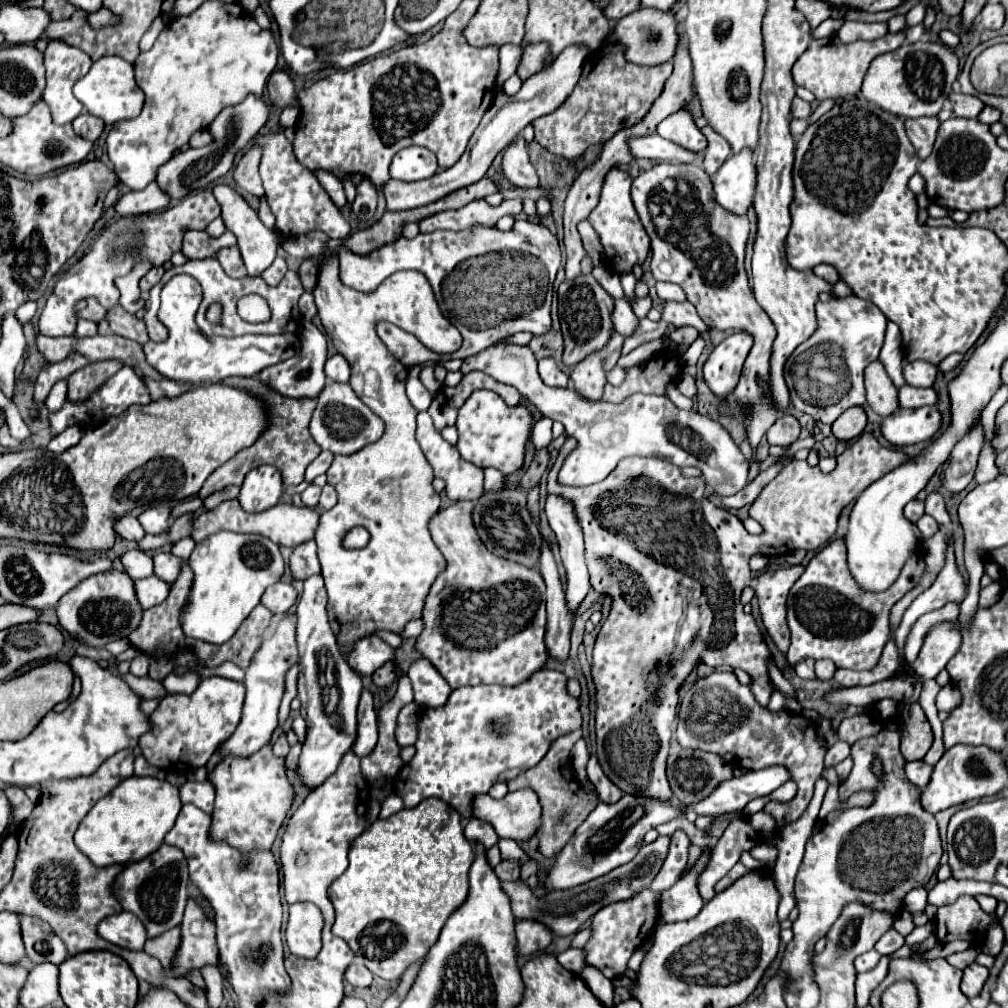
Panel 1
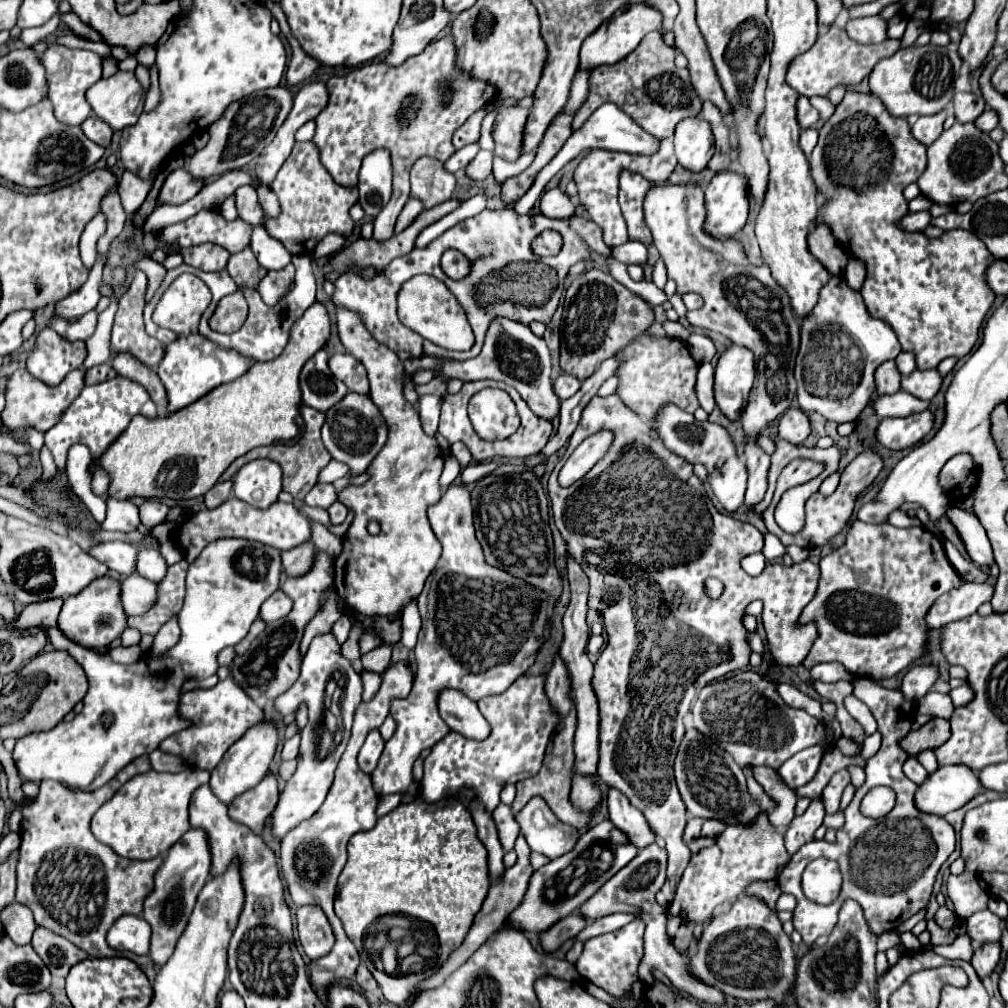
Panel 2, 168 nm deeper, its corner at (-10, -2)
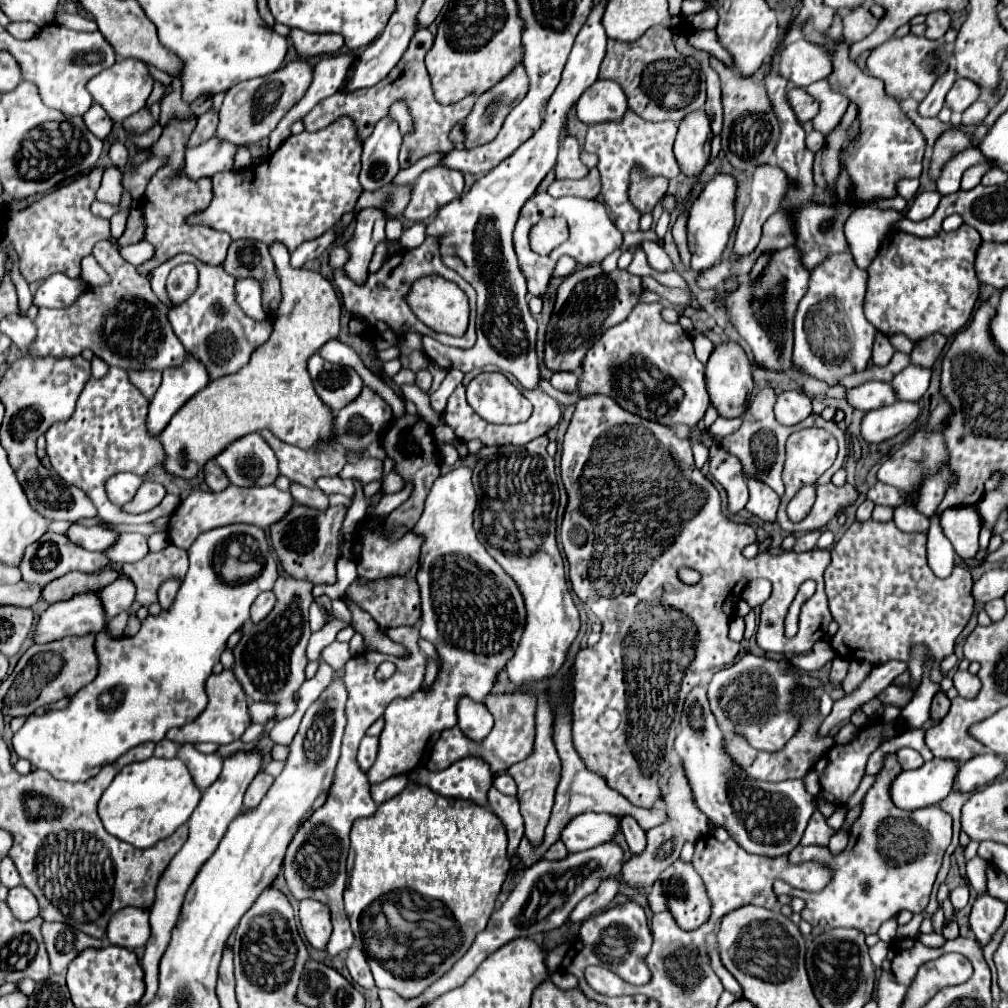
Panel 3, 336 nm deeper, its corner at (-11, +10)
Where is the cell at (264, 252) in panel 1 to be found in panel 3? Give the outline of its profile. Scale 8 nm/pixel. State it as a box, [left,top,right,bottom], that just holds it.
[158,241,340,479]

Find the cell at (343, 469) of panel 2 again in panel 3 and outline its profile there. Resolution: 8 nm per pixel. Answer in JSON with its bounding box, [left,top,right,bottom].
[338,455,382,485]

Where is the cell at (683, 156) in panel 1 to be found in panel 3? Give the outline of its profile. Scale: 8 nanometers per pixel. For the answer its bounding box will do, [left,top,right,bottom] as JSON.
[576,81,628,125]

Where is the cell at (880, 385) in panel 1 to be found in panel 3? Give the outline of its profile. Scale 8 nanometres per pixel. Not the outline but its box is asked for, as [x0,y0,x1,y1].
[872,335,894,367]

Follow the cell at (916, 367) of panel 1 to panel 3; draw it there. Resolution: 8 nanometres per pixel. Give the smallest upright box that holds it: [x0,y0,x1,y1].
[892,363,932,401]

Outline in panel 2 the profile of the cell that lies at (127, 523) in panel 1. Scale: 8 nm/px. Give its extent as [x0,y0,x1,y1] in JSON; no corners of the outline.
[103,499,139,531]

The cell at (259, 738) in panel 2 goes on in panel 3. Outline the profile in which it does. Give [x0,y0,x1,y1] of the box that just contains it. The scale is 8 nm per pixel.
[140,749,262,1003]

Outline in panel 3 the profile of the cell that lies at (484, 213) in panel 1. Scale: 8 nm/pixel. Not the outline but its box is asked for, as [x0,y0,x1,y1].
[548,169,600,199]

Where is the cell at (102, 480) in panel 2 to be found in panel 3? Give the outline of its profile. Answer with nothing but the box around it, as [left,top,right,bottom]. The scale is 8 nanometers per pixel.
[46,367,164,525]

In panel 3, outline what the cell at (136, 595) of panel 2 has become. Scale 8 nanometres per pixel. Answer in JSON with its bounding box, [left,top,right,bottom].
[100,575,136,619]

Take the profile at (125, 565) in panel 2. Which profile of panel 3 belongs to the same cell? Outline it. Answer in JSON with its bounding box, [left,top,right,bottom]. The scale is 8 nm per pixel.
[66,523,120,551]

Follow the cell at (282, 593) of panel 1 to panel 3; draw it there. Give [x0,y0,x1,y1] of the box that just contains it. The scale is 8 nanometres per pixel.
[250,591,276,623]

